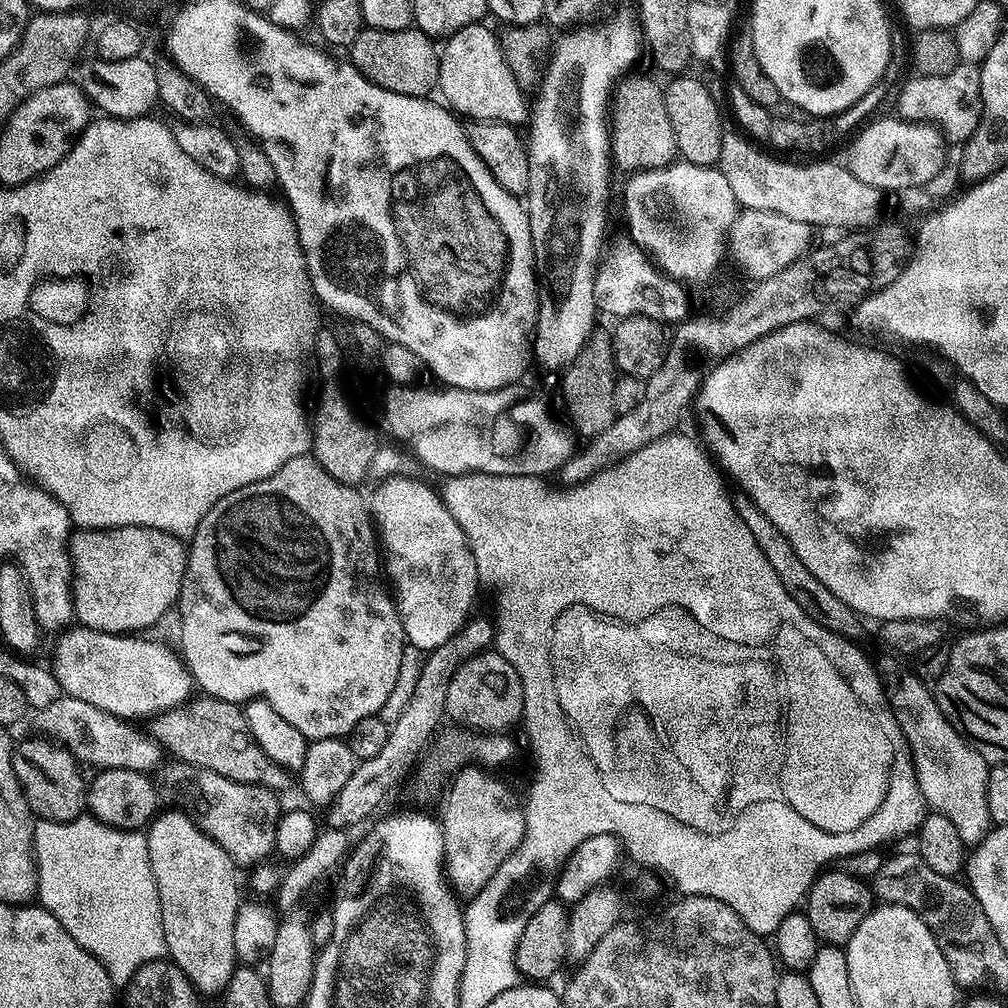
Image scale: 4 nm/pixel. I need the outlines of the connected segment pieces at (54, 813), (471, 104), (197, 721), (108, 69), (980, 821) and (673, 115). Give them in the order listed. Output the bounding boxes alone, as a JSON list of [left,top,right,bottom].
[[12,740,86,824],[439,23,530,126],[150,696,293,793],[74,55,159,120],[890,674,993,846],[662,74,726,166]]

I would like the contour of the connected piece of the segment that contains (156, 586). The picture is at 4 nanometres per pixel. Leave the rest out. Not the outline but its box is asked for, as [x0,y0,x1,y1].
[66,526,188,634]

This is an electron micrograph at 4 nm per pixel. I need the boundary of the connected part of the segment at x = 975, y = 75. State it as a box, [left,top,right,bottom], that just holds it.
[895,62,982,145]

